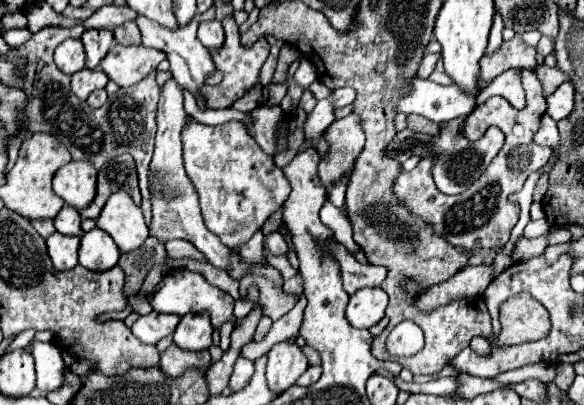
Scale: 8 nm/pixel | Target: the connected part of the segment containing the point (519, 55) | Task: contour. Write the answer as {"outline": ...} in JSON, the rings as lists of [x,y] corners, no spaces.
{"outline":[[[513,36],[503,42],[497,52],[485,52],[481,58],[481,86],[485,88],[493,78],[509,68],[533,68],[535,64],[535,48],[525,44],[521,36]]]}

